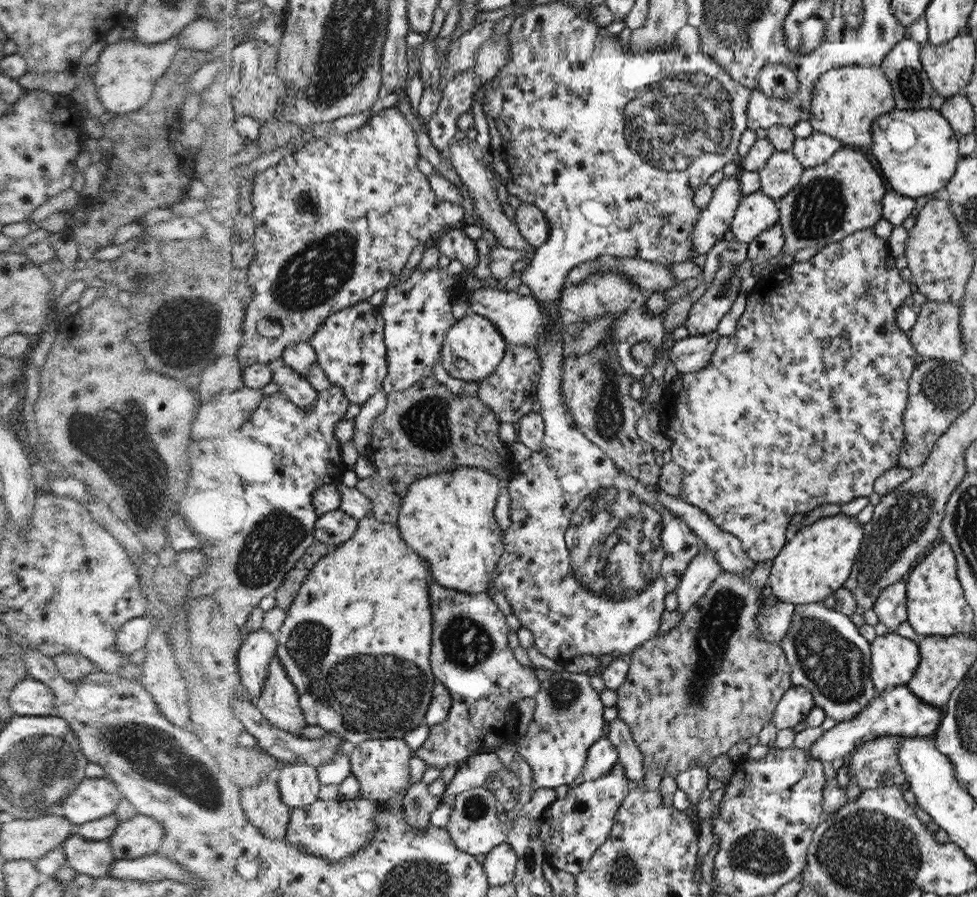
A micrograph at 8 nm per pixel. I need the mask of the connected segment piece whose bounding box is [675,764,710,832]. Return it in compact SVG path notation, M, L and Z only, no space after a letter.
M693 764L688 770L678 773L675 777L677 788L686 792L690 808L690 816L694 818L694 825L698 826L700 832L701 818L698 815L698 802L701 800L701 793L707 788L708 779L710 778L707 768Z

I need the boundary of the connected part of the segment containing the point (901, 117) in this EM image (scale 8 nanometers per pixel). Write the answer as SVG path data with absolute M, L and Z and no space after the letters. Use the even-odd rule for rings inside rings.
M935 109L900 110L878 117L871 126L872 154L885 174L891 190L908 198L943 193L960 164L960 137L948 119Z

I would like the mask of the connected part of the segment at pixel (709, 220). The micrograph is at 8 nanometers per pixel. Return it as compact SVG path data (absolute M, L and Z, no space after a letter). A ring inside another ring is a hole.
M724 177L713 188L713 196L701 217L692 229L693 248L696 256L706 255L717 242L724 240L724 234L731 230L733 218L740 205L740 185L738 177Z

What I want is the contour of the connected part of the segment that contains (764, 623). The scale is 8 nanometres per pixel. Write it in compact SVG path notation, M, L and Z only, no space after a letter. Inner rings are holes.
M778 600L775 601L775 604L762 608L762 613L757 615L757 622L760 623L761 639L781 646L781 642L784 641L789 632L789 626L792 625L792 616L796 612L796 606L796 603Z

